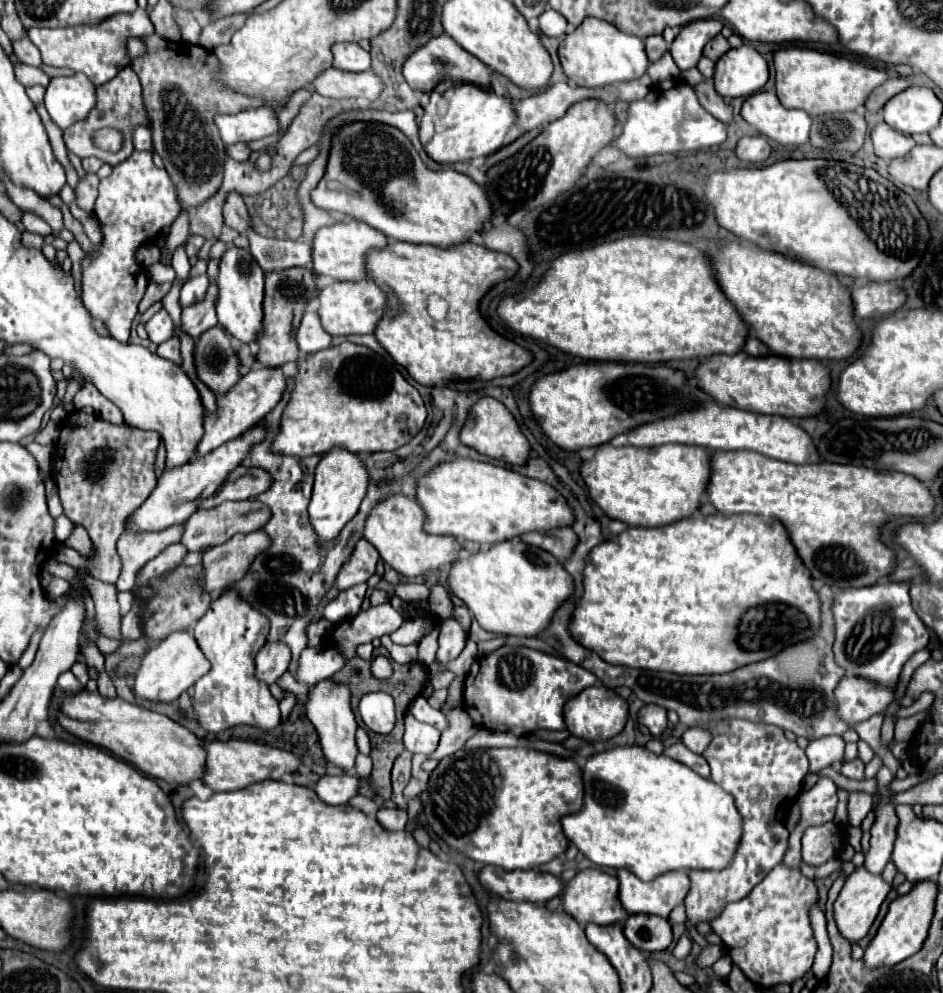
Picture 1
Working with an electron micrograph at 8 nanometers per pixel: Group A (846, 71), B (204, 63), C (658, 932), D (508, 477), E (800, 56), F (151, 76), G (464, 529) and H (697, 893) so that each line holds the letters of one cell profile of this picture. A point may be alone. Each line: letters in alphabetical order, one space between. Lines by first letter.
A E
B F
C
D G
H

